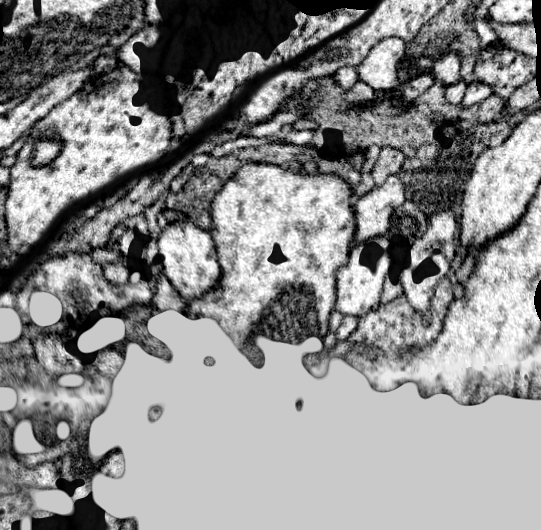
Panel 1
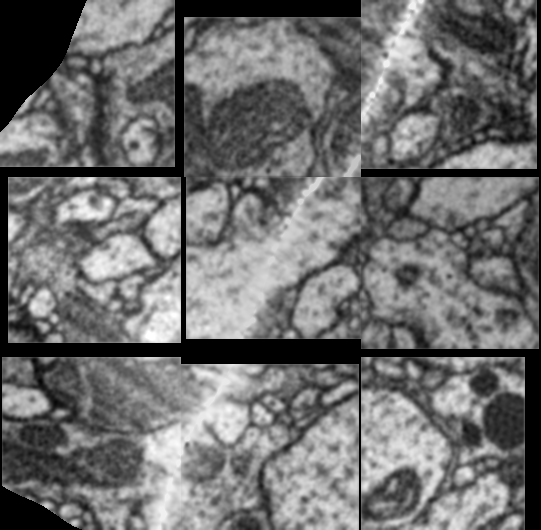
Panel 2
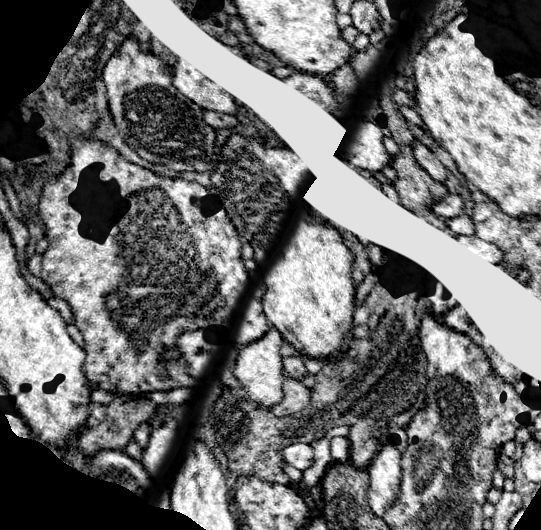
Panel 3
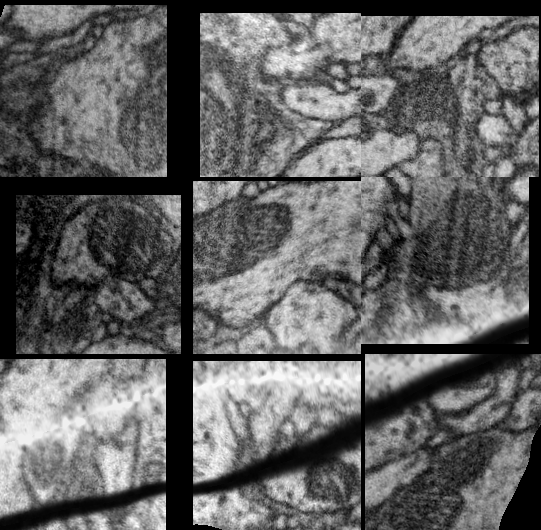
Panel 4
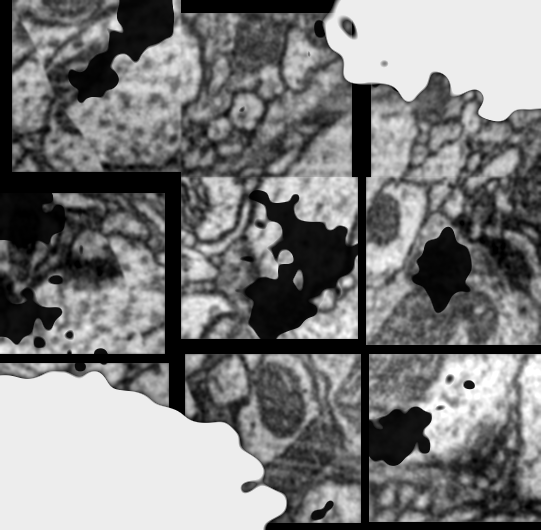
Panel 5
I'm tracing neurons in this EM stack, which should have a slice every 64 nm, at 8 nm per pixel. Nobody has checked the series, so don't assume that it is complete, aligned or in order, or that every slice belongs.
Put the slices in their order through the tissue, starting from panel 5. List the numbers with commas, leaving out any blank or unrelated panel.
5, 2, 3, 4, 1

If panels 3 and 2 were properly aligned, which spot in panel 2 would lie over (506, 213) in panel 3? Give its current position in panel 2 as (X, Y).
(279, 456)

